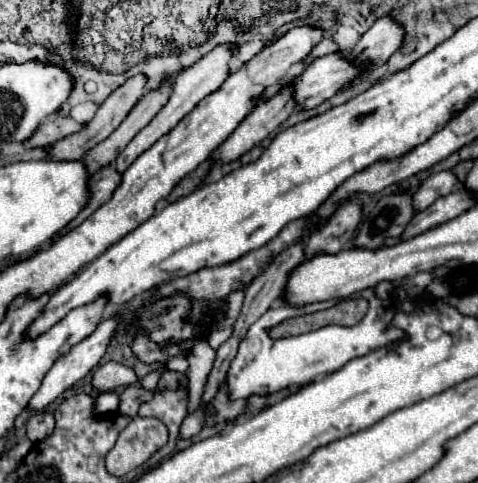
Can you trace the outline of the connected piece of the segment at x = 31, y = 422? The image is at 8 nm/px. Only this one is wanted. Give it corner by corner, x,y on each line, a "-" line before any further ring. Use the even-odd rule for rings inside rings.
48,411
32,415
26,423
26,435
32,443
46,439
46,435
50,435
50,431
54,431
54,417

